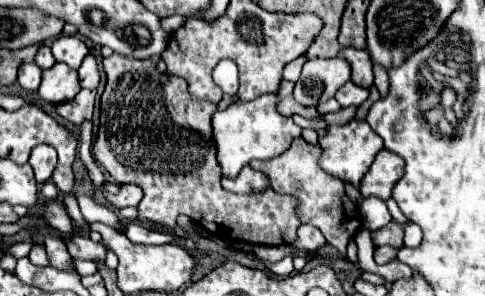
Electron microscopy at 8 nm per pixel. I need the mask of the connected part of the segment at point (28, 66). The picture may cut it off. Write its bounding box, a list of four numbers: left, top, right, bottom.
[18,63,42,91]

